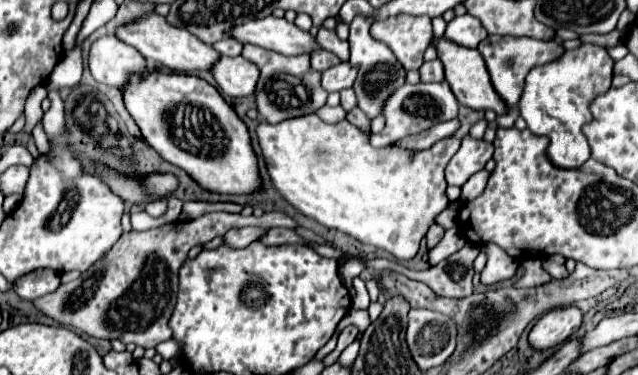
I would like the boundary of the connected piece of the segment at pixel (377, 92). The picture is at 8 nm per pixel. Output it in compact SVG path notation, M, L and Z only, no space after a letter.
M355 17L349 25L349 45L351 45L351 59L349 63L353 63L353 67L359 69L357 79L355 79L355 95L357 95L357 105L359 109L369 117L375 119L377 115L381 115L381 103L385 103L385 99L389 99L389 95L401 87L405 83L405 69L399 65L399 61L395 59L395 55L391 53L391 49L379 41L375 41L369 35L369 27L371 21L365 17Z

